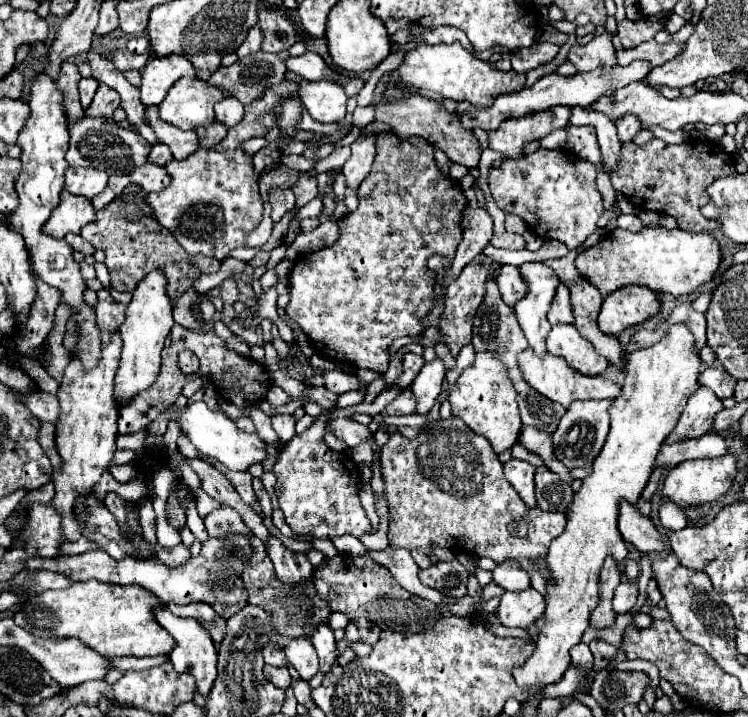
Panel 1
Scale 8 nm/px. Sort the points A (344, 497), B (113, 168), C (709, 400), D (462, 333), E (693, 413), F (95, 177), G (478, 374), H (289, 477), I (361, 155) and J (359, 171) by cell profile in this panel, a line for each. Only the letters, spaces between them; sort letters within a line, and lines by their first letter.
A H
B
C E
D
F
G
I J

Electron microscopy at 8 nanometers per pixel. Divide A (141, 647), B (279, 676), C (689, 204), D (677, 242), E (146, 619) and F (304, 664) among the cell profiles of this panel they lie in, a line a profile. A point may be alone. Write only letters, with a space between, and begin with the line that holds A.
A E
B
C
D
F

